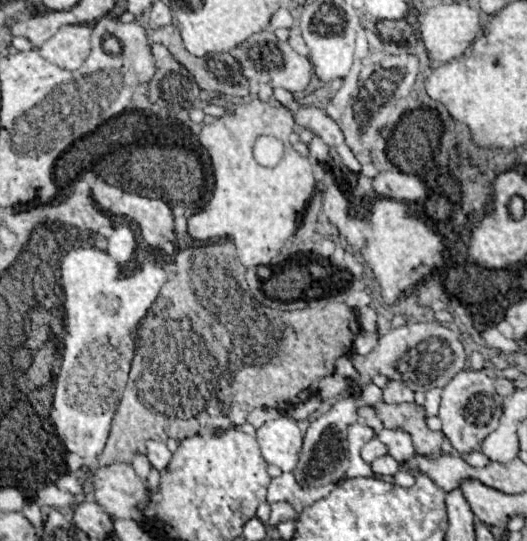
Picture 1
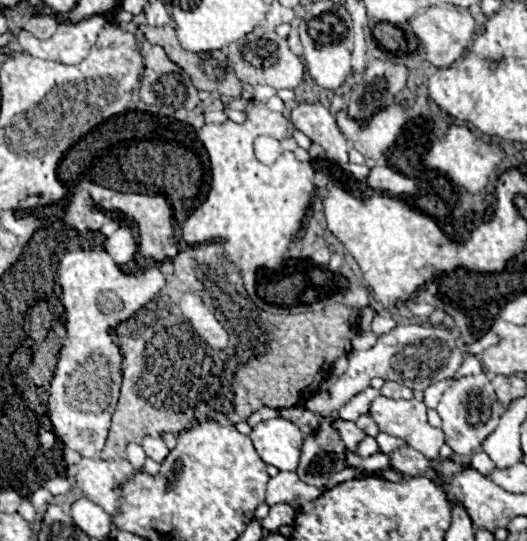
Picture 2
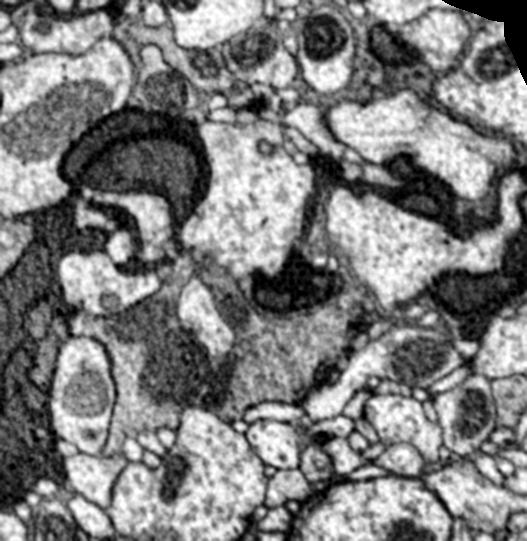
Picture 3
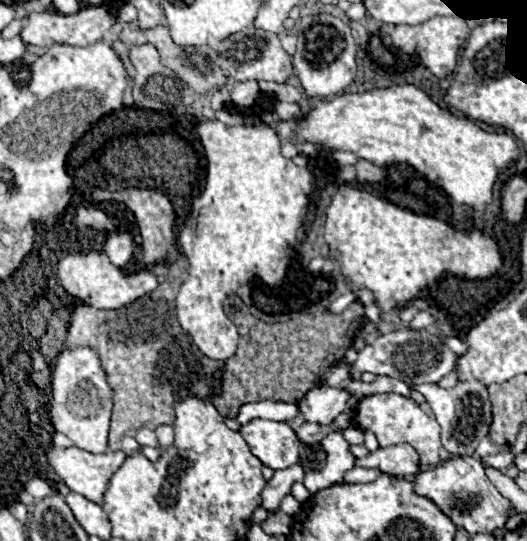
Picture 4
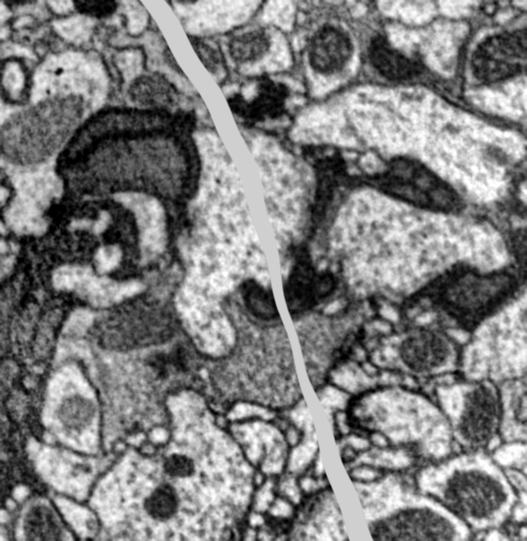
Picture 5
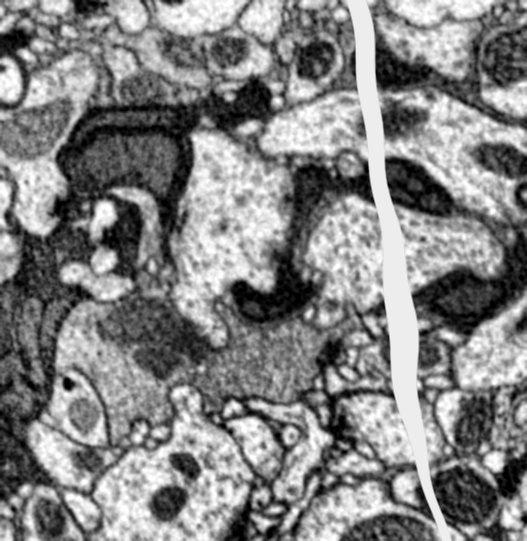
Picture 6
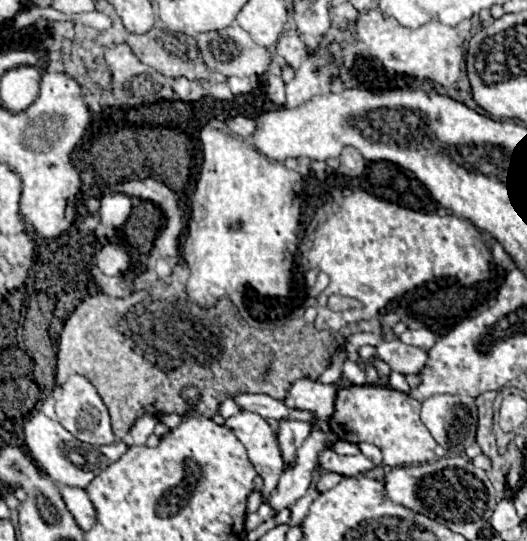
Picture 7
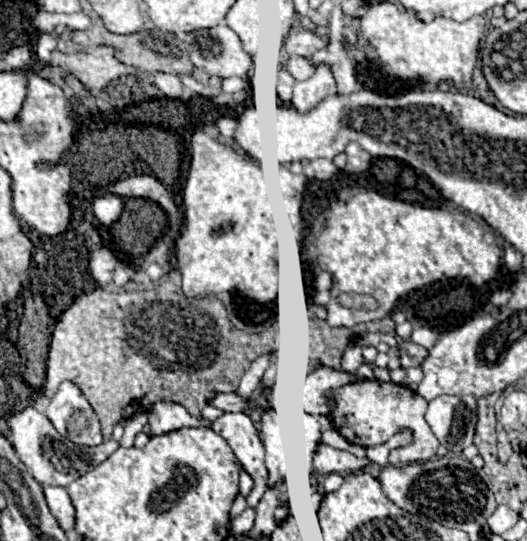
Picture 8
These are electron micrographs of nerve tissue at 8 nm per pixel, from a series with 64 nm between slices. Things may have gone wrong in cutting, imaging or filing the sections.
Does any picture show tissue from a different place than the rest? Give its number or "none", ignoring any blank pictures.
none

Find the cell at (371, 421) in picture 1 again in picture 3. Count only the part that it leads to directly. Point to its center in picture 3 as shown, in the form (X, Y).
(363, 426)

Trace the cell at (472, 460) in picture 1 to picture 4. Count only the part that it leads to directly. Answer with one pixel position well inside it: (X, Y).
(521, 502)

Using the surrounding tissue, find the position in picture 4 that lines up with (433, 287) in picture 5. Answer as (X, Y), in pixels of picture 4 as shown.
(420, 293)

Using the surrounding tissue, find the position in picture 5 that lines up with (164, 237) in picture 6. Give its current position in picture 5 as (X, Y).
(173, 237)

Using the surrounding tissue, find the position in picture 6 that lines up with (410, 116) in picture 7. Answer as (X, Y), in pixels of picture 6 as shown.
(420, 114)

